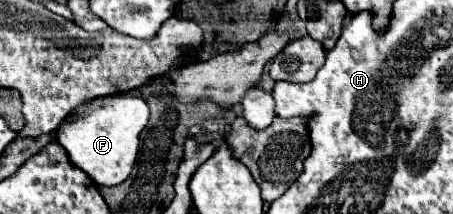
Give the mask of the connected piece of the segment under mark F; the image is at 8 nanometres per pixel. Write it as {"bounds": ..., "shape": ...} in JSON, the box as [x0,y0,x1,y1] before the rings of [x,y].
{"bounds":[57,95,149,185],"shape":[[[109,95],[99,97],[101,105],[93,105],[93,101],[81,103],[73,121],[61,121],[57,127],[57,143],[65,147],[73,165],[83,169],[95,183],[99,185],[117,185],[123,183],[137,159],[139,151],[139,133],[147,125],[149,107],[145,99],[137,99],[131,95]]]}

